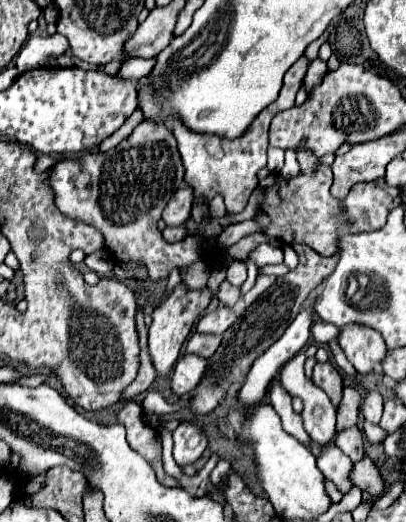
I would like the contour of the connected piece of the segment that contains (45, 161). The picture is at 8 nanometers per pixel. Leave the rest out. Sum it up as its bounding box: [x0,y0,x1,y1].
[35,153,61,171]

